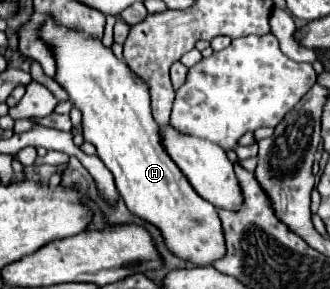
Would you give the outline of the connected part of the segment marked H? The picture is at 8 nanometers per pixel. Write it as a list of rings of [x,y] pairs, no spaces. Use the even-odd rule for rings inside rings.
[[[50,16],[38,30],[38,38],[52,48],[56,60],[54,82],[66,90],[74,108],[82,112],[84,140],[96,146],[98,158],[114,174],[116,188],[128,210],[156,224],[176,256],[198,266],[222,258],[226,248],[218,210],[196,194],[188,178],[166,154],[160,126],[152,118],[146,82],[142,82],[124,60],[118,60],[112,48],[106,48],[100,38],[66,30]]]

